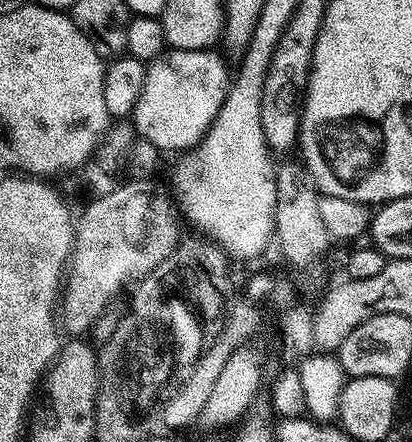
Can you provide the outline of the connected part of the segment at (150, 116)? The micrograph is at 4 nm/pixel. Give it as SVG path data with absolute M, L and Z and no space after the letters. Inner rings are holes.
M169 48L146 65L143 90L139 92L139 100L131 115L131 123L133 122L134 128L137 129L136 137L138 139L150 142L161 152L167 152L167 150L187 151L200 141L219 112L231 85L231 72L229 74L224 60L216 54L217 52L213 48L207 50Z

